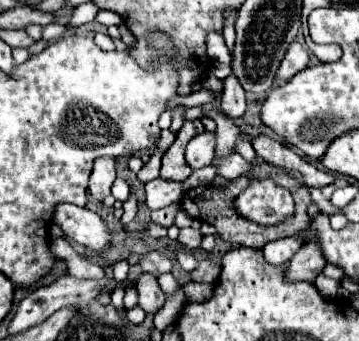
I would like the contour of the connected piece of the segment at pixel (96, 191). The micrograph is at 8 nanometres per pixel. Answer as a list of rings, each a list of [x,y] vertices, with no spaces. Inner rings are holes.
[[[97,158],[89,178],[89,194],[95,200],[105,200],[111,194],[111,184],[115,180],[115,158]]]

